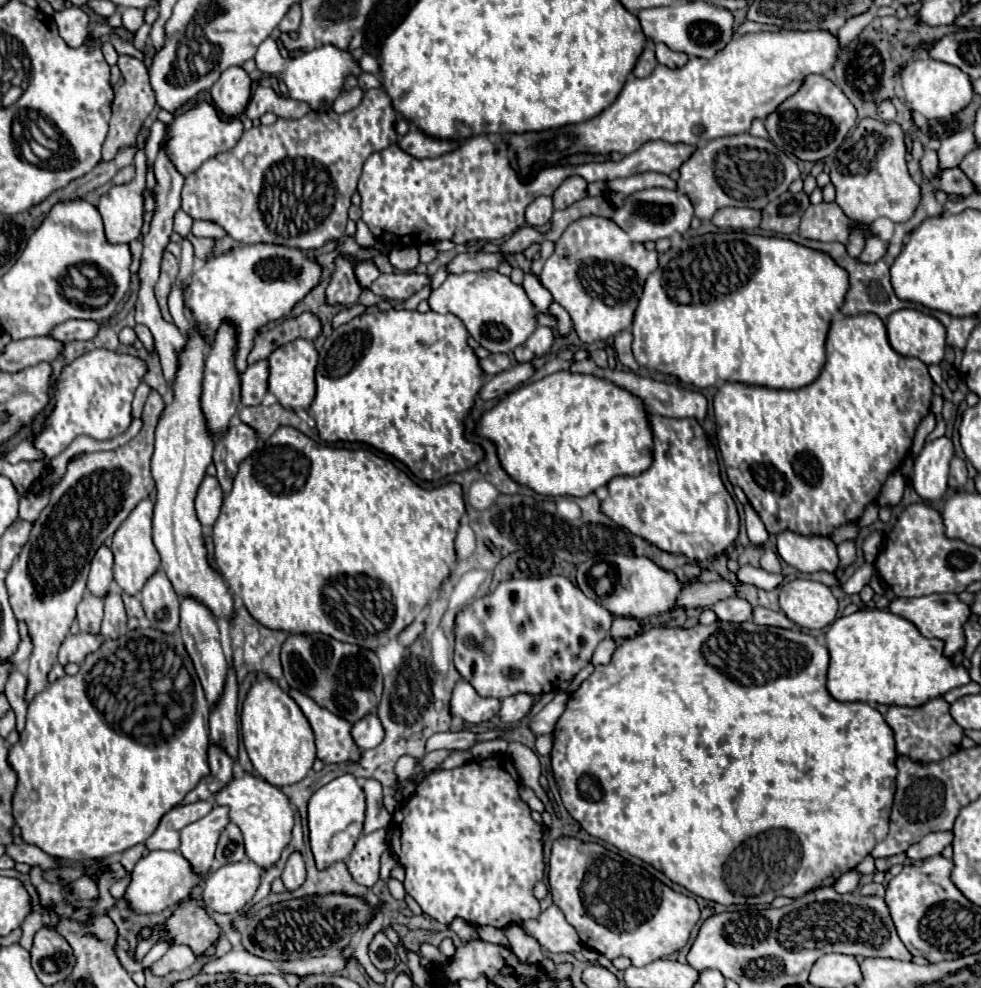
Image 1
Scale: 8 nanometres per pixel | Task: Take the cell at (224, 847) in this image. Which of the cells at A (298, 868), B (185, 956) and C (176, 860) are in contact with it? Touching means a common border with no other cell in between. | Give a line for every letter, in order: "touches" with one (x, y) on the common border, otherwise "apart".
A: apart
B: apart
C: apart

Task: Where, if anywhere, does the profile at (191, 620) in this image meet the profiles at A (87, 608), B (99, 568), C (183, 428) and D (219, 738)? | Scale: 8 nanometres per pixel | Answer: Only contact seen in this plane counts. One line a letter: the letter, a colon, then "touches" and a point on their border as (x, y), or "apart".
A: apart
B: apart
C: touches (202, 604)
D: touches (223, 688)

